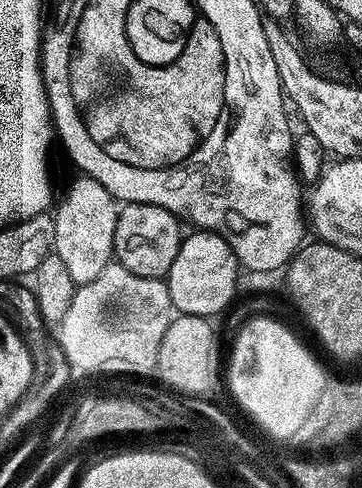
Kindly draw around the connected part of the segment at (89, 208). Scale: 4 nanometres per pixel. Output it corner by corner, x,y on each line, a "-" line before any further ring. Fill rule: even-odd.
80,175
69,185
60,208
54,211
52,246
78,285
94,281
113,262
114,229
119,216
117,199
98,180

